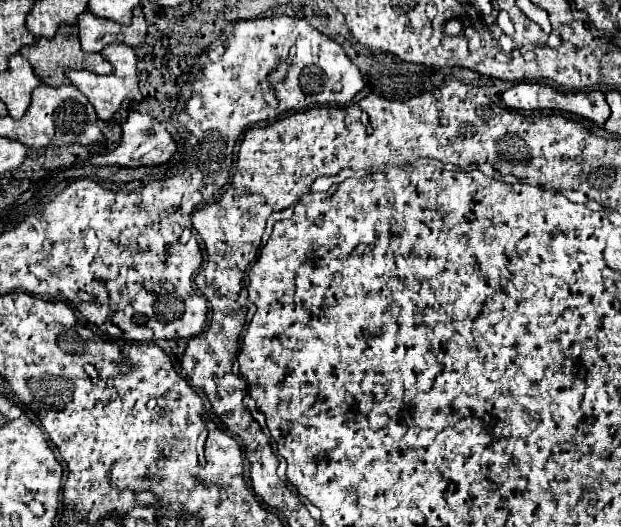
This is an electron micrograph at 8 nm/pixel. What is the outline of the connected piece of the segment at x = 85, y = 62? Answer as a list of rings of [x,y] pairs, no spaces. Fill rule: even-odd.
[[[62,24],[54,38],[38,38],[34,46],[24,46],[24,48],[20,48],[18,54],[30,62],[30,66],[36,72],[36,76],[40,76],[40,80],[44,84],[48,84],[48,86],[62,86],[62,84],[66,84],[68,82],[68,78],[64,76],[66,68],[92,70],[96,74],[110,74],[112,72],[112,66],[100,54],[90,54],[90,52],[84,52],[80,48],[78,28],[76,26],[68,26],[68,24]]]

